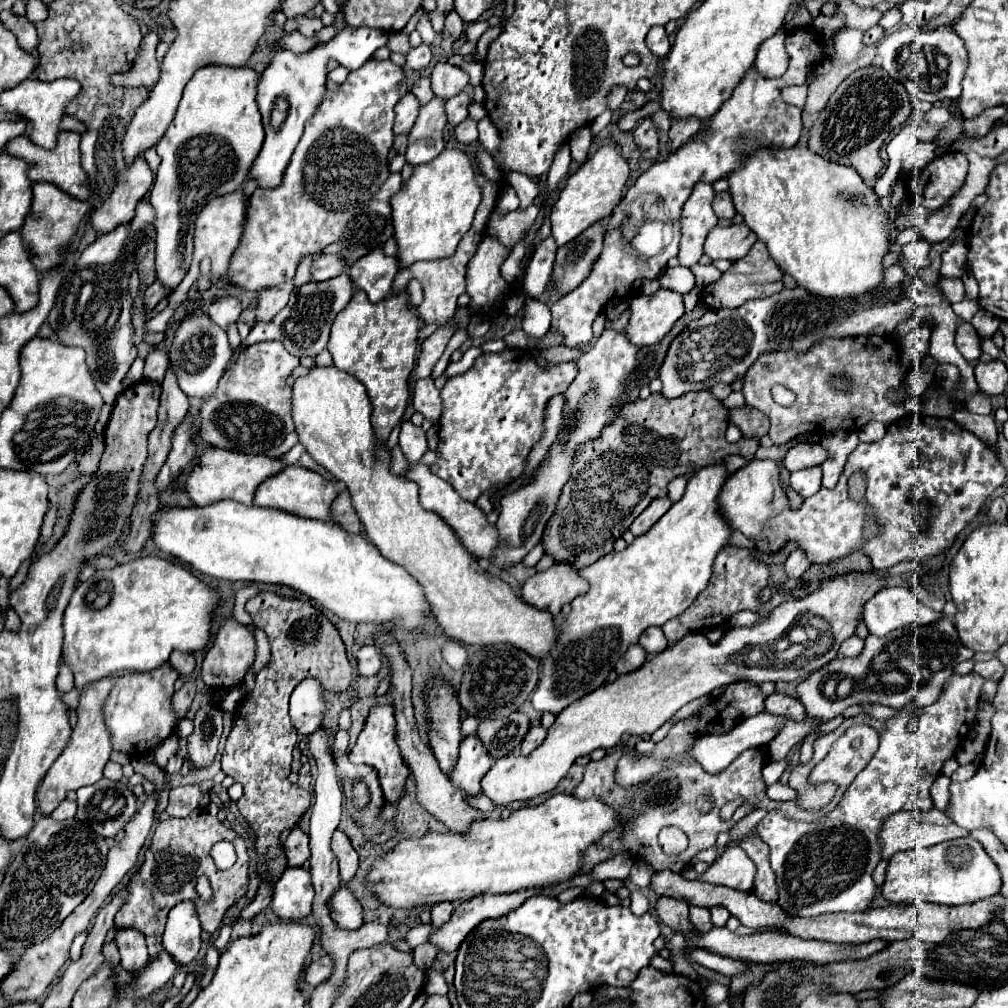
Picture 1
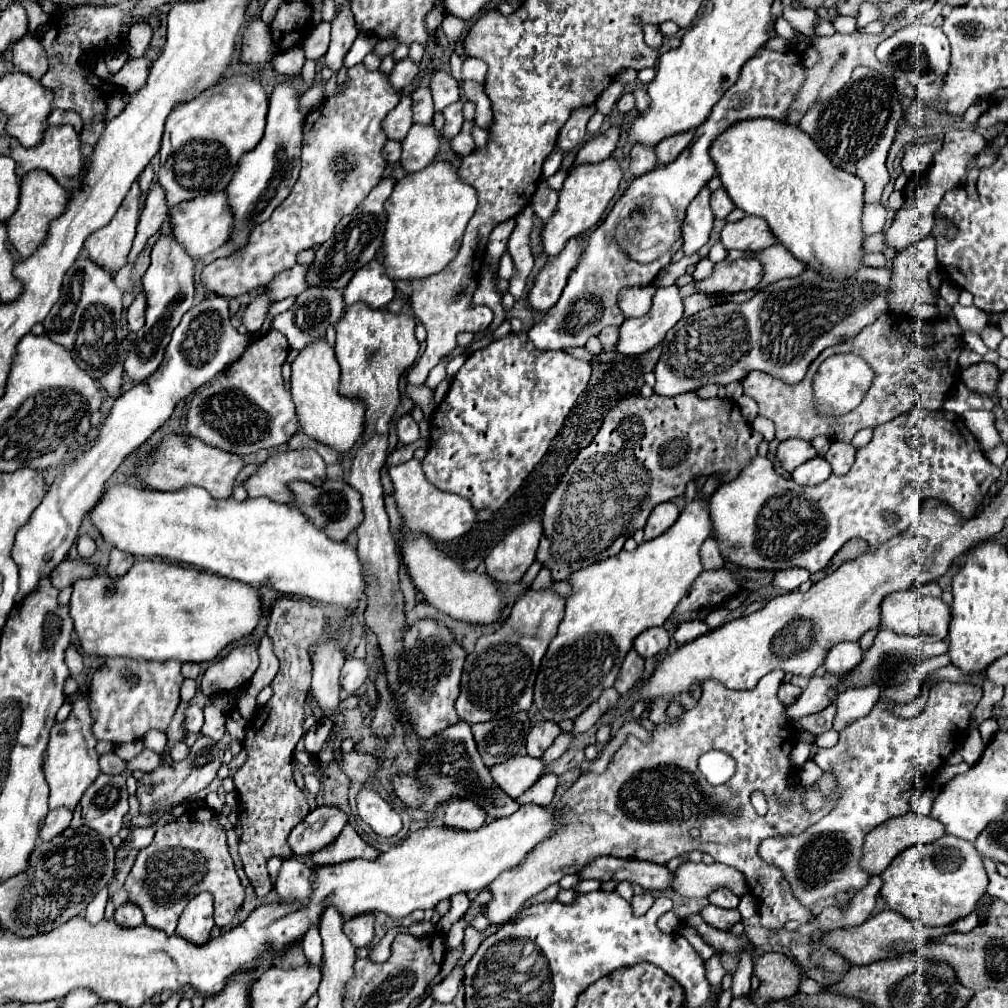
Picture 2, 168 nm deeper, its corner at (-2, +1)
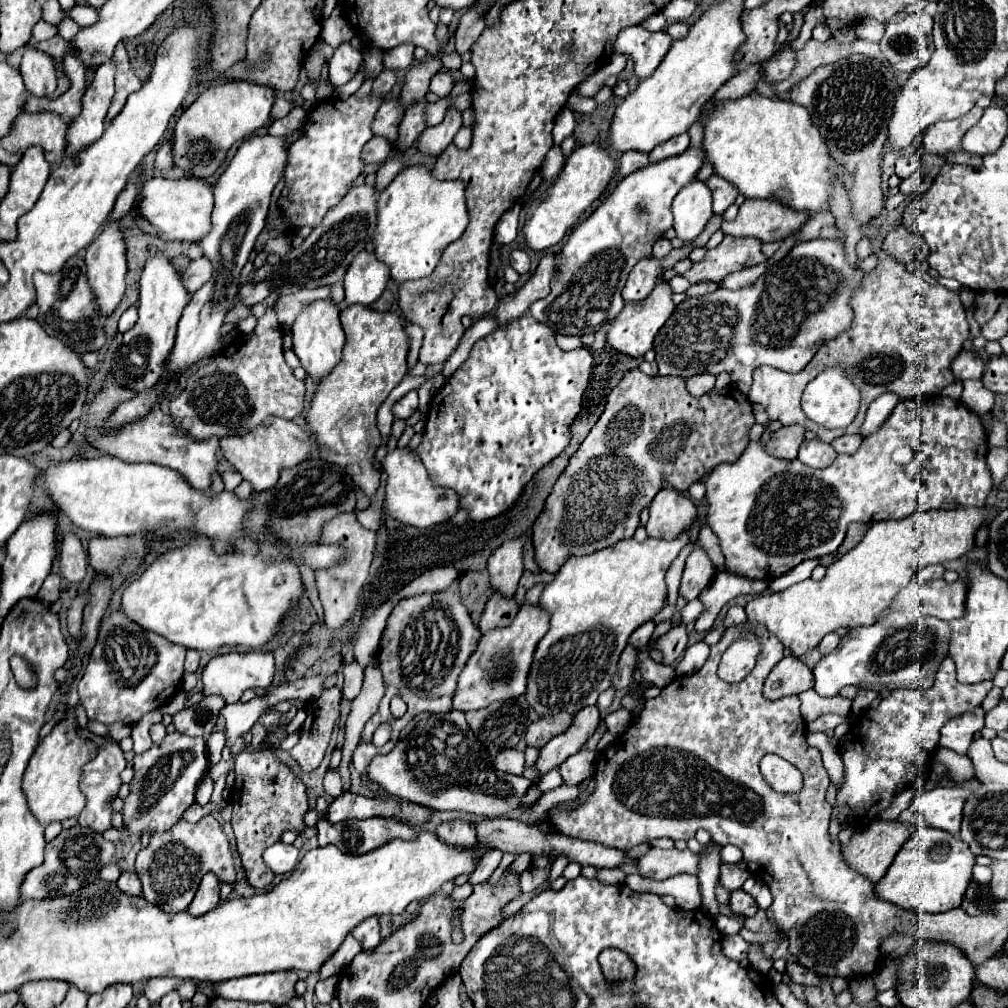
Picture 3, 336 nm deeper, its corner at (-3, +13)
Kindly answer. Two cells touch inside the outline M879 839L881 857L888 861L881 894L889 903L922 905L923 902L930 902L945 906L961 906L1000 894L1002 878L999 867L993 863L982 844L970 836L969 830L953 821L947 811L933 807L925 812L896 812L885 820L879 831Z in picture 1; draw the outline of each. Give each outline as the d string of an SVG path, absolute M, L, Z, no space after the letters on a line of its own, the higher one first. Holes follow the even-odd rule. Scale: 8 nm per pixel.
M934 807L925 812L899 811L889 816L888 820L885 820L881 831L879 831L881 857L883 860L888 861L894 854L905 850L935 846L935 844L940 844L940 842L955 840L956 838L966 838L969 835L969 830L962 828L962 826L953 821L947 811Z
M969 835L894 854L888 860L881 894L889 903L922 905L923 902L930 902L961 906L1000 894L1001 885L999 867L982 844Z

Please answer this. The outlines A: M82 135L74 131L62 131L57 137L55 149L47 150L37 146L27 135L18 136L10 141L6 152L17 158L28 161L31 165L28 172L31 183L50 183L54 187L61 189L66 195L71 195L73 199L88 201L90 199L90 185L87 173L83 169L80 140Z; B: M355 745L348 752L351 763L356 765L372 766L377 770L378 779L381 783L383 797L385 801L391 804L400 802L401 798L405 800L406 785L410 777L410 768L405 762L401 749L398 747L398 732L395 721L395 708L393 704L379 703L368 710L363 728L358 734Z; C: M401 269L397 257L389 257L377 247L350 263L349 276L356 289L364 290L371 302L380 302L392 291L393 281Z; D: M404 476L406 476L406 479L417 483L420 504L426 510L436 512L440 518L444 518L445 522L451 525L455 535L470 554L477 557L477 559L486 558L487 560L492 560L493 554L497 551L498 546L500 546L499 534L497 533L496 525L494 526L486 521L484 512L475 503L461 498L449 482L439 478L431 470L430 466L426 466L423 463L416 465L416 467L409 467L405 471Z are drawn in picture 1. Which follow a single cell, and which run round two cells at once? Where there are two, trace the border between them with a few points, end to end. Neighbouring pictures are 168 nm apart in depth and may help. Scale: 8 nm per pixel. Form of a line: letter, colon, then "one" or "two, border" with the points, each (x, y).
A: one
B: one
C: one
D: one

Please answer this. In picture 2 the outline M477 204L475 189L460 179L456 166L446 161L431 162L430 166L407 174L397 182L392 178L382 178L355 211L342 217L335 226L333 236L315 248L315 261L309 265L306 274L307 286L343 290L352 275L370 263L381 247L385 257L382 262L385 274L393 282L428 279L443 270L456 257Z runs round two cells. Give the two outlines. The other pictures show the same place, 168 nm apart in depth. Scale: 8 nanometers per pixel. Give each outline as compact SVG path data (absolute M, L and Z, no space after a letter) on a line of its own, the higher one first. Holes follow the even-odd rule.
M434 161L421 171L407 174L397 181L384 209L387 212L387 224L383 232L383 268L392 281L411 281L428 279L437 274L456 257L462 244L464 232L471 216L476 211L478 197L471 185L464 183L457 173L457 167L446 161Z
M382 178L370 191L363 202L350 215L342 217L334 229L333 236L315 249L315 261L309 265L306 274L308 287L332 288L343 290L355 272L370 263L382 247L383 232L387 224L387 212L384 203L393 192L395 181Z

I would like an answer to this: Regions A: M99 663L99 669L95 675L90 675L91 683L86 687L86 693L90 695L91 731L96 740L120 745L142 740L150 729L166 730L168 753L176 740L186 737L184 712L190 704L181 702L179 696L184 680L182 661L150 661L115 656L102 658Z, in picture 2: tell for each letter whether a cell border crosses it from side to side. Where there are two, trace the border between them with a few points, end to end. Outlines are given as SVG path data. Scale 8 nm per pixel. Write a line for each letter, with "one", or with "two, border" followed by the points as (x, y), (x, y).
A: two, border (180, 701), (172, 716), (166, 730)

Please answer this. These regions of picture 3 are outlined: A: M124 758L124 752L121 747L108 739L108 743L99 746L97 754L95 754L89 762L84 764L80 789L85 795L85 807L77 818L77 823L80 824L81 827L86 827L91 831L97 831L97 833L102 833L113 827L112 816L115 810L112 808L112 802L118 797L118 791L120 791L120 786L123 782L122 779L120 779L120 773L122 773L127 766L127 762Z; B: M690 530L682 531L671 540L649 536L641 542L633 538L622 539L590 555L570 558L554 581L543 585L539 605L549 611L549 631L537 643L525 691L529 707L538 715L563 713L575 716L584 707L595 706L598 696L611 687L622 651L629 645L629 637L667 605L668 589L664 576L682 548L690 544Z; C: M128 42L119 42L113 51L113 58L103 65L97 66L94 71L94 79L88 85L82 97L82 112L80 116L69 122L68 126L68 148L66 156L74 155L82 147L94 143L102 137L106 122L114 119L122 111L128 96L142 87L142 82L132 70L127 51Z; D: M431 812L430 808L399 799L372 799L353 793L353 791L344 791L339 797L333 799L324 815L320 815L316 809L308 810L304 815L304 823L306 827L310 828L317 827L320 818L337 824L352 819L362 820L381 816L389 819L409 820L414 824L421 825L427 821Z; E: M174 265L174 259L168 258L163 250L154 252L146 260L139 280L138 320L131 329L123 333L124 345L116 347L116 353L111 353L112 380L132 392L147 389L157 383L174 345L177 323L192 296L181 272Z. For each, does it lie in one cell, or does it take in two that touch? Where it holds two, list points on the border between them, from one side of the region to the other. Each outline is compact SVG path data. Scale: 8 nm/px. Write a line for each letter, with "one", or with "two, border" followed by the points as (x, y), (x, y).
A: one
B: one
C: two, border (114, 58), (116, 64), (114, 93), (105, 116), (106, 121)
D: one
E: one

